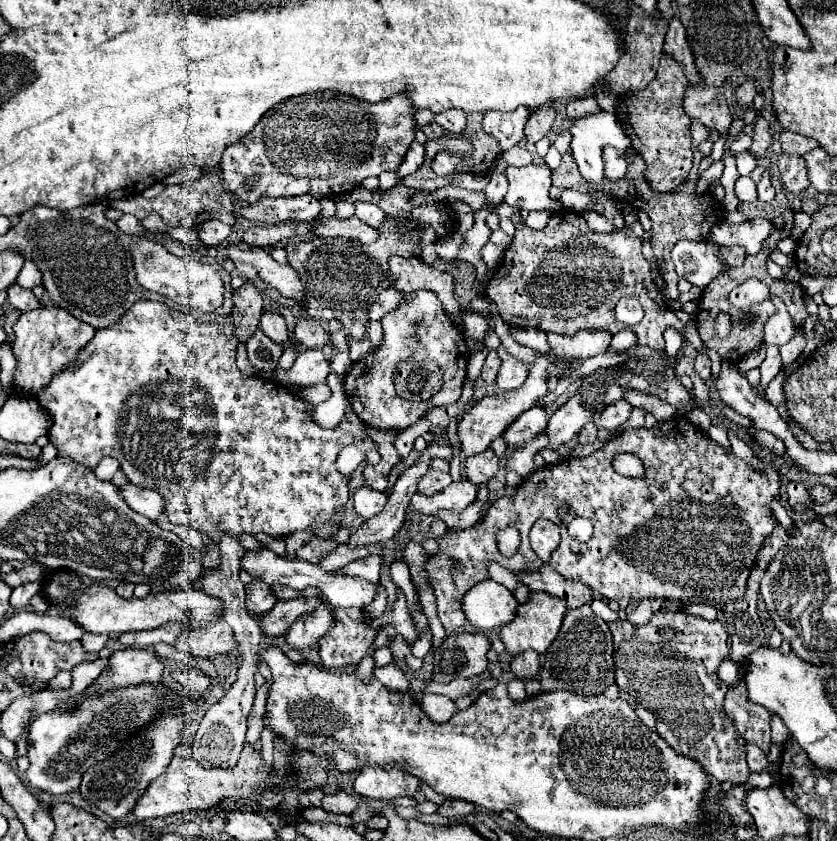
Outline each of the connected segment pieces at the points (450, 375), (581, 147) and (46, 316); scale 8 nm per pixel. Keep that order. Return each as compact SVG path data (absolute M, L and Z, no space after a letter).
M411 292L405 296L401 306L395 312L389 312L383 320L383 344L367 354L361 362L353 364L353 368L343 376L345 378L345 394L353 408L353 412L369 426L379 430L405 430L415 424L419 418L433 408L433 402L411 402L397 396L393 386L393 372L397 370L397 362L403 360L433 360L443 370L443 382L447 392L461 392L461 384L465 380L465 368L469 362L467 344L445 314L441 302L433 292Z
M599 112L575 120L569 132L573 136L571 154L579 166L581 176L587 182L603 180L605 174L603 174L601 152L605 146L612 146L620 151L625 151L631 146L631 140L617 124L615 114L607 114L607 112Z
M41 306L39 310L21 314L19 322L13 326L13 332L15 340L11 342L11 348L17 360L17 370L11 380L13 392L31 398L35 398L43 388L47 388L53 376L73 366L81 348L85 348L95 336L95 330L89 324L77 320L73 314L59 306Z

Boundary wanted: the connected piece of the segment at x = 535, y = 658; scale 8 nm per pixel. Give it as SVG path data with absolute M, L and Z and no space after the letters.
M525 650L523 654L517 654L511 660L511 672L521 680L529 680L529 678L537 676L537 672L539 672L539 654L533 652L533 650Z

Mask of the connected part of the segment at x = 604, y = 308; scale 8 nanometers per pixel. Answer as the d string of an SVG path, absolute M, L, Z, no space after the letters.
M571 210L553 212L543 230L519 228L515 232L513 244L505 252L501 266L495 270L487 294L495 300L501 318L509 326L531 326L559 334L577 334L579 330L617 334L629 326L615 318L615 304L623 296L635 296L645 308L645 318L637 324L637 330L633 330L637 346L649 346L655 352L661 352L665 348L663 332L667 328L679 330L685 340L685 352L675 362L675 375L678 379L683 376L691 378L697 406L711 404L707 382L693 370L697 350L687 342L683 322L665 304L663 294L657 290L647 260L641 254L641 238L635 236L633 230L623 228L611 234L597 234L587 226L581 214Z

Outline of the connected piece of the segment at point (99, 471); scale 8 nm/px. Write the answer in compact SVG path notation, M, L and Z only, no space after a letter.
M105 458L105 460L101 460L101 464L95 468L95 476L99 478L99 480L113 480L115 478L115 472L119 470L119 462L115 460L115 458Z

